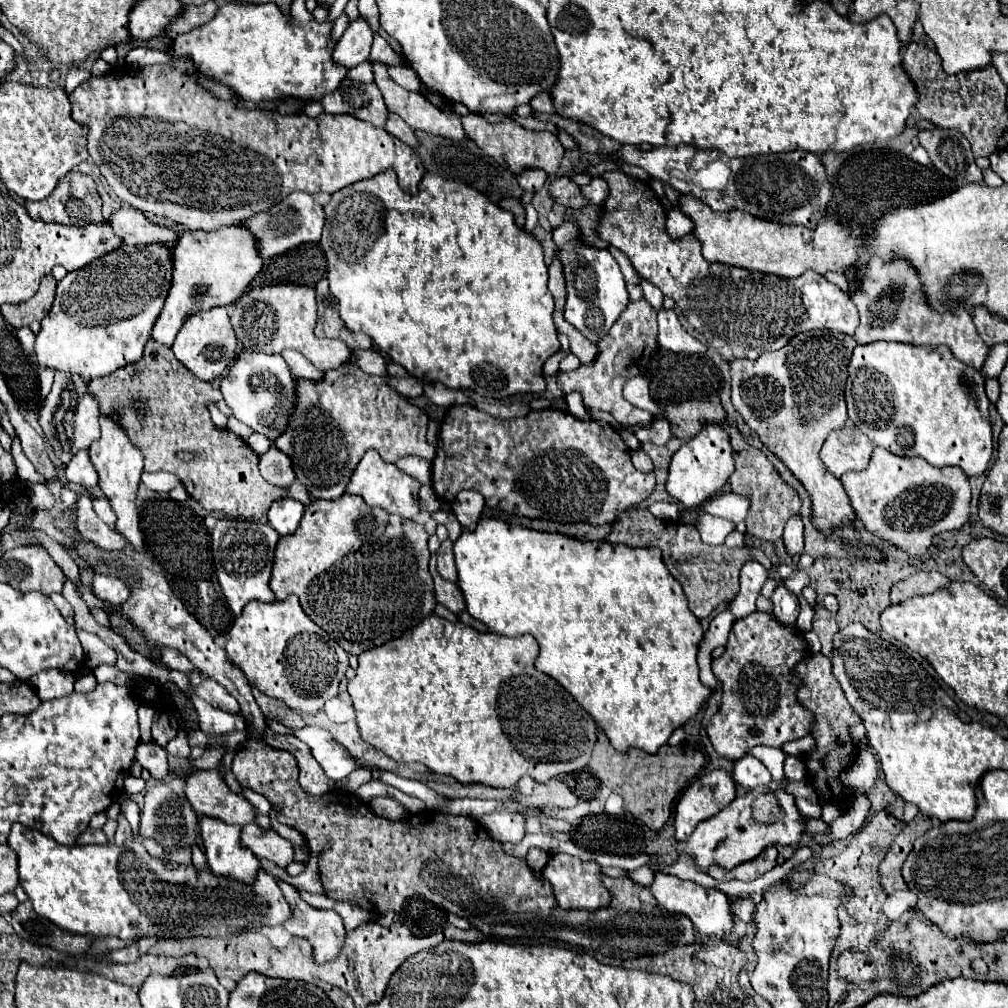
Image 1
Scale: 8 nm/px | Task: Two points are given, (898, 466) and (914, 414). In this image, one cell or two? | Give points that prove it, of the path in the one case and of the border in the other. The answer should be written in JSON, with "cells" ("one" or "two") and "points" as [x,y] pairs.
{"cells":"two","points":[[874,445],[887,449],[890,453],[894,453],[894,455],[922,457],[922,459],[925,459],[934,467],[959,467],[969,478]]}

